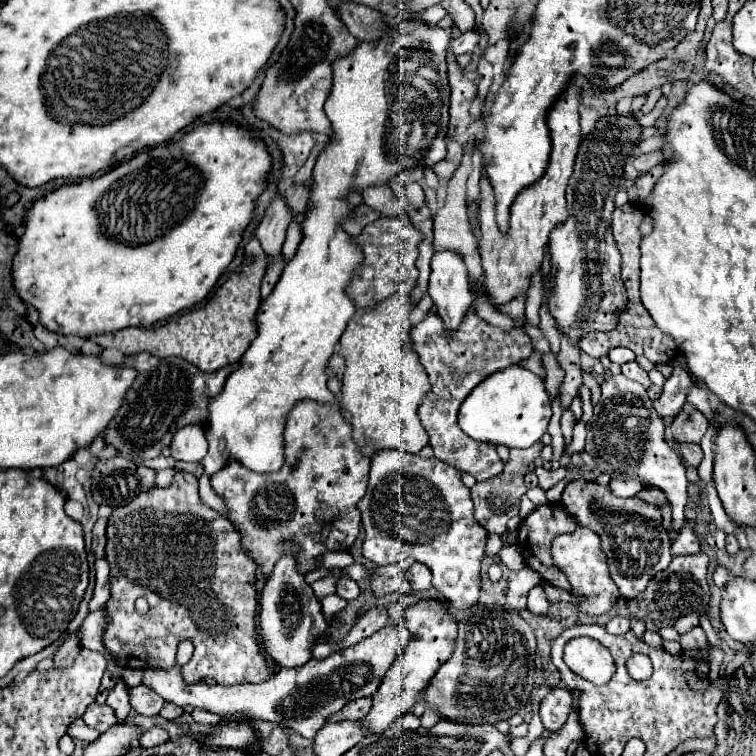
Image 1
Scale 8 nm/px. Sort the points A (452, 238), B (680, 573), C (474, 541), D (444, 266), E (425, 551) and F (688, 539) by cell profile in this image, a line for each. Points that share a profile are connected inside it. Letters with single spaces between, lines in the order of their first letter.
A
B
C E
D
F

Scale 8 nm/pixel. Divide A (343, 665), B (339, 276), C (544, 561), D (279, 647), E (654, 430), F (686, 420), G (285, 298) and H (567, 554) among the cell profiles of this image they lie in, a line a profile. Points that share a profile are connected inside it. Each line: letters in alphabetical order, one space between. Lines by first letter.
A
B G
C
D
E
F
H

